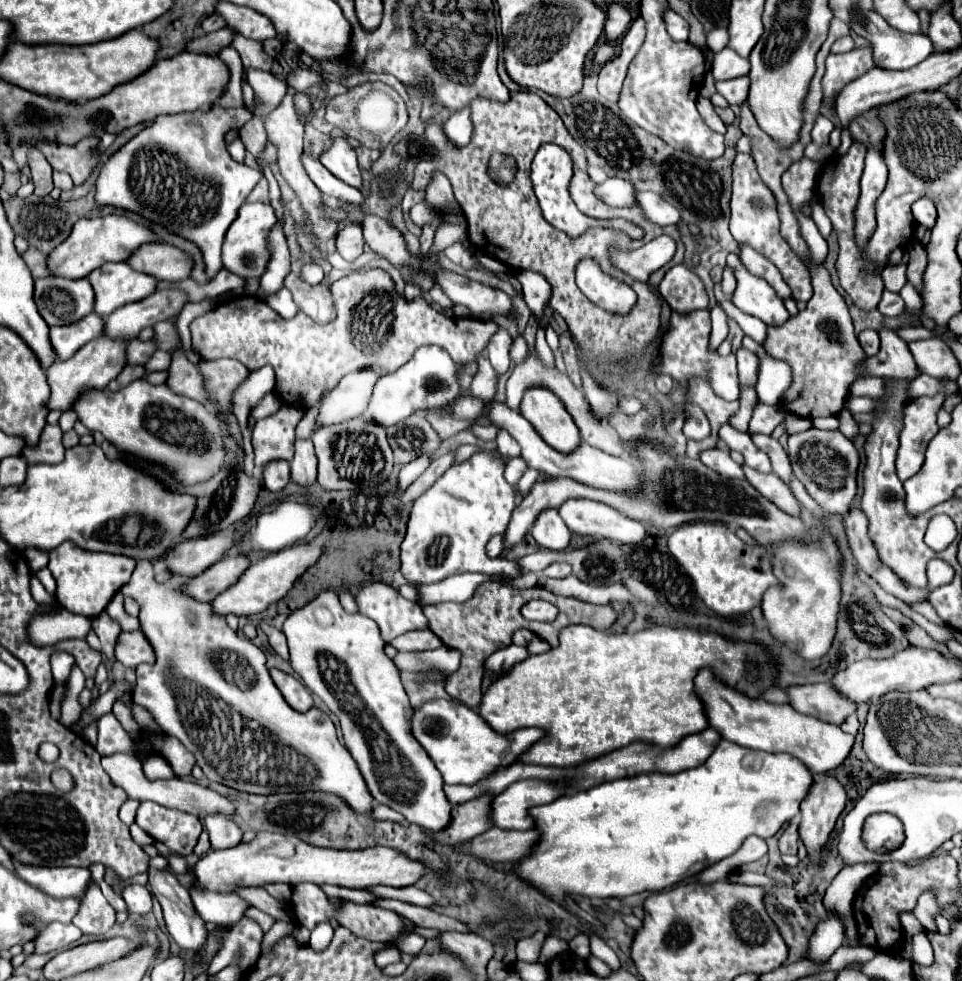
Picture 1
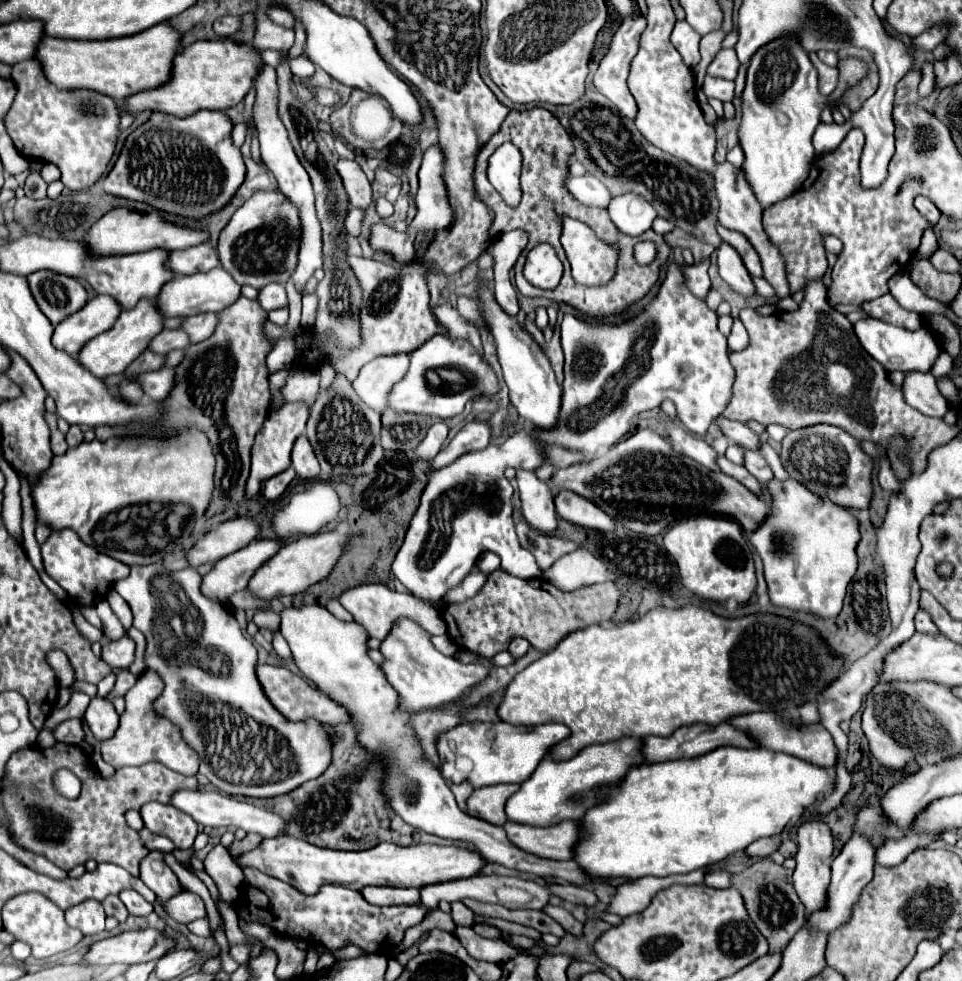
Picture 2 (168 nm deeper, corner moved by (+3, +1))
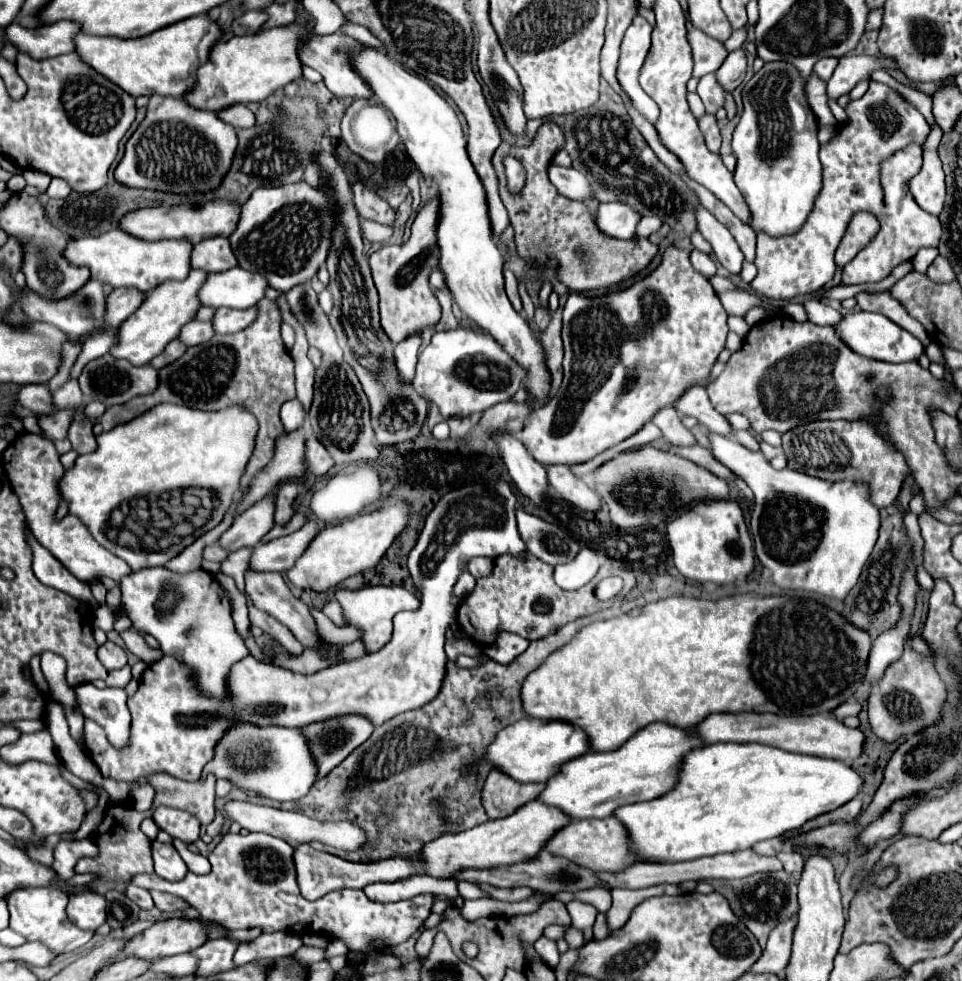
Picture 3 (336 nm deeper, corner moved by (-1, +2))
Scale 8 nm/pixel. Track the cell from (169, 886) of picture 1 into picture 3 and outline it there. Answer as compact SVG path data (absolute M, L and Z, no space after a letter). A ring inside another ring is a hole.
M153 841L151 845L153 851L153 863L155 863L155 873L167 881L179 881L187 873L187 865L173 847L173 843L159 843Z

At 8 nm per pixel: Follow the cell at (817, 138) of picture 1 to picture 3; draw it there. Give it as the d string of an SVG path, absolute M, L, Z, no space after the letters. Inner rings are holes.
M867 55L841 57L833 77L827 81L829 99L837 99L849 93L857 85L857 81L861 79L869 81L871 71L885 69L885 67L895 67L895 63L891 59L879 59L879 57L867 57Z

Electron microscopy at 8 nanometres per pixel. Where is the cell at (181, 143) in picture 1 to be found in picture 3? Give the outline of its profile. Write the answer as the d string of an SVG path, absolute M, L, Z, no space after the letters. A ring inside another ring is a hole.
M151 95L149 105L147 105L147 117L141 121L137 131L127 141L125 155L115 169L115 179L125 185L131 185L131 187L171 191L171 193L209 191L209 189L215 189L221 183L221 179L225 177L225 173L229 171L235 149L237 149L235 129L231 125L223 123L217 117L217 113L195 109L185 99Z

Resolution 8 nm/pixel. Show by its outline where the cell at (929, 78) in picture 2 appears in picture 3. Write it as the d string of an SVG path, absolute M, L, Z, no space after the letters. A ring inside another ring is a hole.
M935 125L923 147L923 167L913 179L909 179L909 191L915 197L917 205L931 215L939 215L945 201L945 175L941 159L937 155L939 141L941 129Z

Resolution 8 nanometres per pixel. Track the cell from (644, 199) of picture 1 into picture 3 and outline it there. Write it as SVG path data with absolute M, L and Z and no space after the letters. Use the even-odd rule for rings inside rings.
M601 203L595 215L595 225L599 225L599 231L607 237L633 239L639 219L639 213L625 203Z

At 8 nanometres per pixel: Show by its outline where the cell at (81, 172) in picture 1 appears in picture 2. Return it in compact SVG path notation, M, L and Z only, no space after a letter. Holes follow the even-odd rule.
M36 58L12 67L11 78L17 84L15 102L5 116L7 132L15 148L27 160L53 162L61 170L61 182L69 190L85 190L107 170L117 142L119 110L115 100L99 92L73 90L59 92L45 80Z

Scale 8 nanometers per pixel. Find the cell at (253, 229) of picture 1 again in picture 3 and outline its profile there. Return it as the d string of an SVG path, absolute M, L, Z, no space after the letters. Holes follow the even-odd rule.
M305 181L283 185L283 187L261 187L251 193L241 209L241 219L233 235L229 237L233 253L239 261L239 267L247 271L261 271L267 277L269 287L287 293L295 285L309 283L321 265L327 261L327 251L331 247L331 231L335 229L335 207L331 207L331 199L323 195L319 189L311 187Z

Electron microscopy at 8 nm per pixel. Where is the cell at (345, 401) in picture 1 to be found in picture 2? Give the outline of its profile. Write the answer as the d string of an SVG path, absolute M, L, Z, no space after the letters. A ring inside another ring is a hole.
M407 354L397 356L379 356L365 364L359 370L359 376L353 382L353 388L369 408L383 412L387 408L387 394L391 386L403 378L409 366Z

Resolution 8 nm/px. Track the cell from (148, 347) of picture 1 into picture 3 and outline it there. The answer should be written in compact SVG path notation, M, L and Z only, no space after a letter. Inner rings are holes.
M191 321L187 323L183 329L181 329L181 335L179 339L183 339L183 343L187 347L191 345L199 345L199 343L205 343L207 339L211 339L215 335L213 327L211 327L211 321Z

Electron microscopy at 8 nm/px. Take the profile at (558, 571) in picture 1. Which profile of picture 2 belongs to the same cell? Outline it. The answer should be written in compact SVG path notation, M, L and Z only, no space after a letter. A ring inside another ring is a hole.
M523 520L517 522L517 536L519 536L519 542L523 544L523 548L527 548L535 556L535 560L543 572L547 568L551 568L553 562L559 560L563 554L573 552L577 548L573 542L565 542L561 538L545 536L545 534L533 530Z

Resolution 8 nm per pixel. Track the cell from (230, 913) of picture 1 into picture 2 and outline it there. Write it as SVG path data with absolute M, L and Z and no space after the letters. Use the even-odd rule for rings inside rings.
M183 890L181 894L173 896L167 904L163 904L163 908L179 924L189 924L189 922L193 922L197 918L207 916L205 902L201 900L201 896L197 896L195 892L189 892L189 890Z

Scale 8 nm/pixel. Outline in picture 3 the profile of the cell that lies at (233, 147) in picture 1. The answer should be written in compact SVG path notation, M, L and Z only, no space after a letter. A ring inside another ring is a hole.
M237 103L237 105L231 105L231 107L225 107L217 113L221 119L225 119L225 123L229 123L231 127L235 129L241 129L241 127L253 127L255 125L255 115L247 109L247 105L243 103Z

